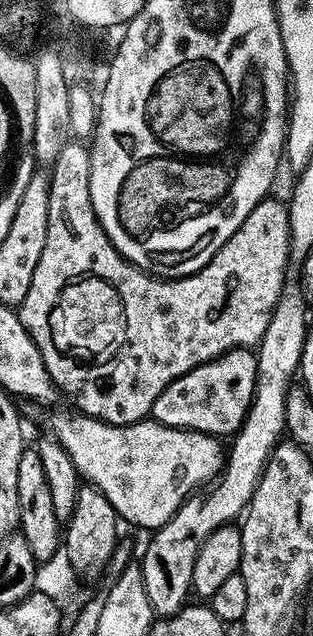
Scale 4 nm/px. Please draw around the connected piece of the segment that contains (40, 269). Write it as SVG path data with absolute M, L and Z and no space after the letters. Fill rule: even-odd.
M68 141L64 148L61 149L60 155L57 157L55 163L52 163L49 167L49 178L51 181L51 188L49 189L49 233L45 237L45 249L41 253L41 261L37 261L37 269L33 272L33 281L29 285L29 293L25 293L25 301L19 304L17 310L19 313L19 319L25 325L25 329L33 337L33 341L37 345L37 349L41 353L41 357L45 361L45 367L49 369L49 377L54 381L56 388L60 392L63 391L76 403L78 410L82 414L89 415L93 419L99 419L103 423L112 423L118 427L124 427L130 423L137 423L146 420L148 416L152 414L154 409L154 402L157 401L157 397L161 396L163 390L166 389L170 383L175 379L182 377L183 374L189 373L195 367L202 365L205 362L209 362L211 359L217 358L219 355L225 354L229 350L235 348L258 348L259 343L265 337L265 331L269 329L269 323L275 312L275 307L279 303L280 294L283 292L283 286L287 280L287 267L290 266L290 253L291 253L291 213L286 202L278 203L274 197L268 197L263 199L255 208L253 213L249 213L249 217L241 225L241 229L237 229L237 233L233 233L233 237L229 237L229 241L225 243L218 250L218 253L211 259L208 266L203 267L202 270L192 275L186 275L180 279L160 279L158 275L151 275L148 271L143 271L140 267L135 267L121 254L120 251L115 248L113 241L109 241L109 237L105 233L105 229L99 224L99 218L97 213L93 209L91 204L91 198L89 197L89 173L91 172L91 152L82 142ZM77 279L79 283L83 281L103 281L99 283L99 287L111 287L115 291L115 295L119 297L121 305L123 305L123 311L125 311L125 327L129 327L131 331L127 333L127 345L123 345L123 355L119 355L117 361L109 361L105 357L105 365L97 367L93 365L93 361L87 361L85 355L79 355L81 351L75 347L75 345L57 345L55 341L55 333L53 333L53 315L57 311L49 311L49 307L53 307L53 303L59 303L59 301L65 301L65 299L57 299L59 293L63 293L63 289L69 289L71 293L71 287L65 287L65 285L77 285Z

